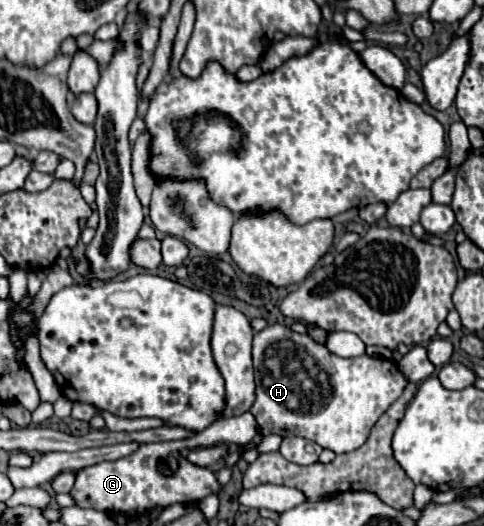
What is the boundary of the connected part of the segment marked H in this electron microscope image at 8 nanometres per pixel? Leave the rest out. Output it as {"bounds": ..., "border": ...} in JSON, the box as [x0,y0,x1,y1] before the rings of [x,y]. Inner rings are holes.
{"bounds":[250,325,406,453],"border":[[[270,325],[254,335],[252,347],[254,359],[254,379],[256,379],[256,401],[250,413],[256,417],[260,433],[276,433],[280,437],[300,435],[304,439],[316,441],[334,453],[348,453],[366,443],[372,427],[380,415],[402,395],[406,387],[406,377],[400,373],[394,361],[362,357],[338,357],[330,353],[324,345],[312,341],[308,335],[294,333],[286,325]]]}

